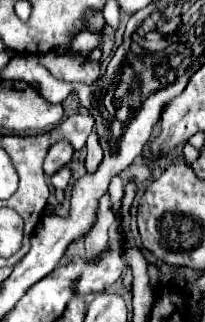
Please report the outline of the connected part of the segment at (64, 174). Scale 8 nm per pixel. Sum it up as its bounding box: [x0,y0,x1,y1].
[52,167,72,189]

